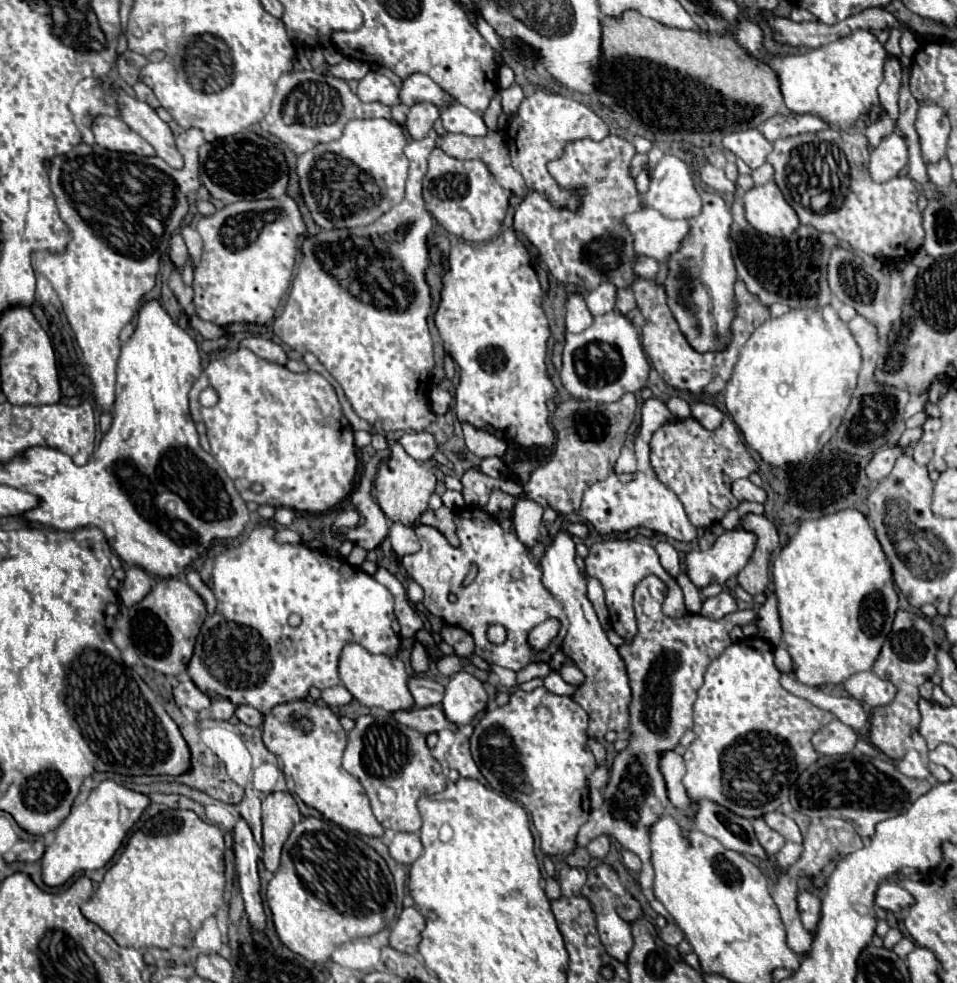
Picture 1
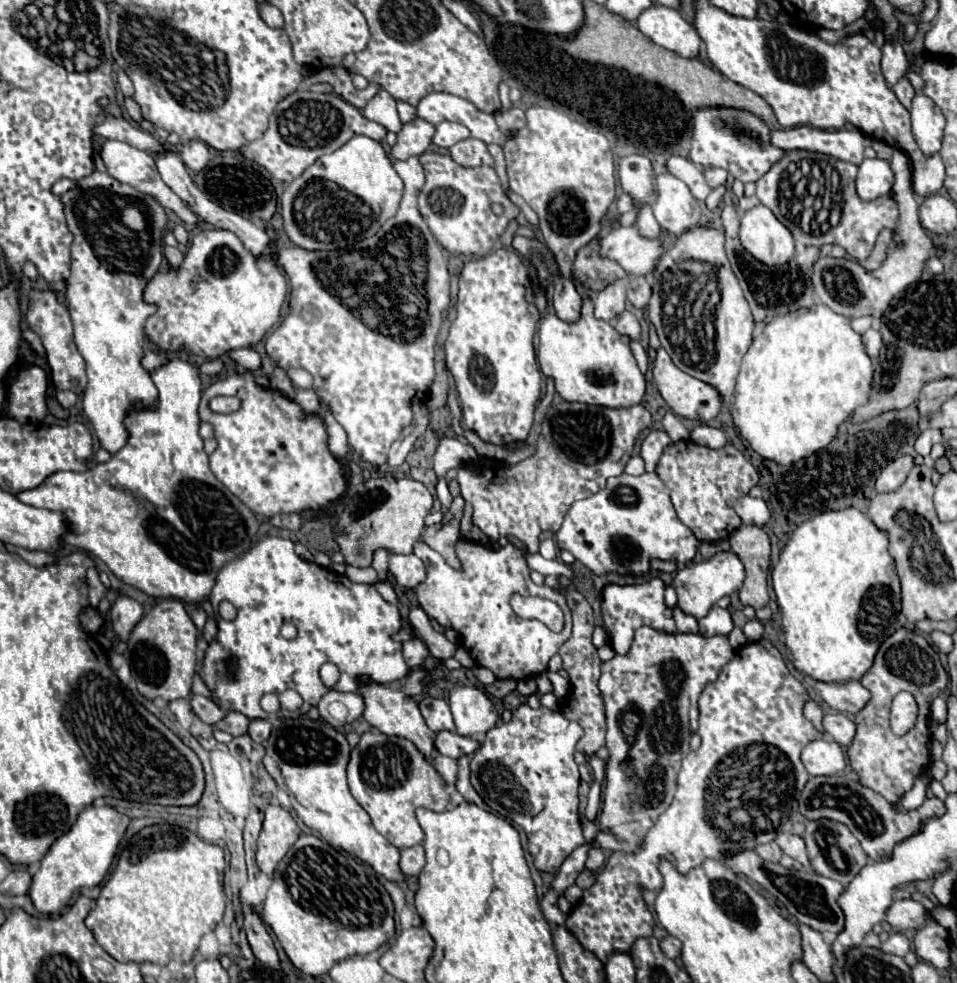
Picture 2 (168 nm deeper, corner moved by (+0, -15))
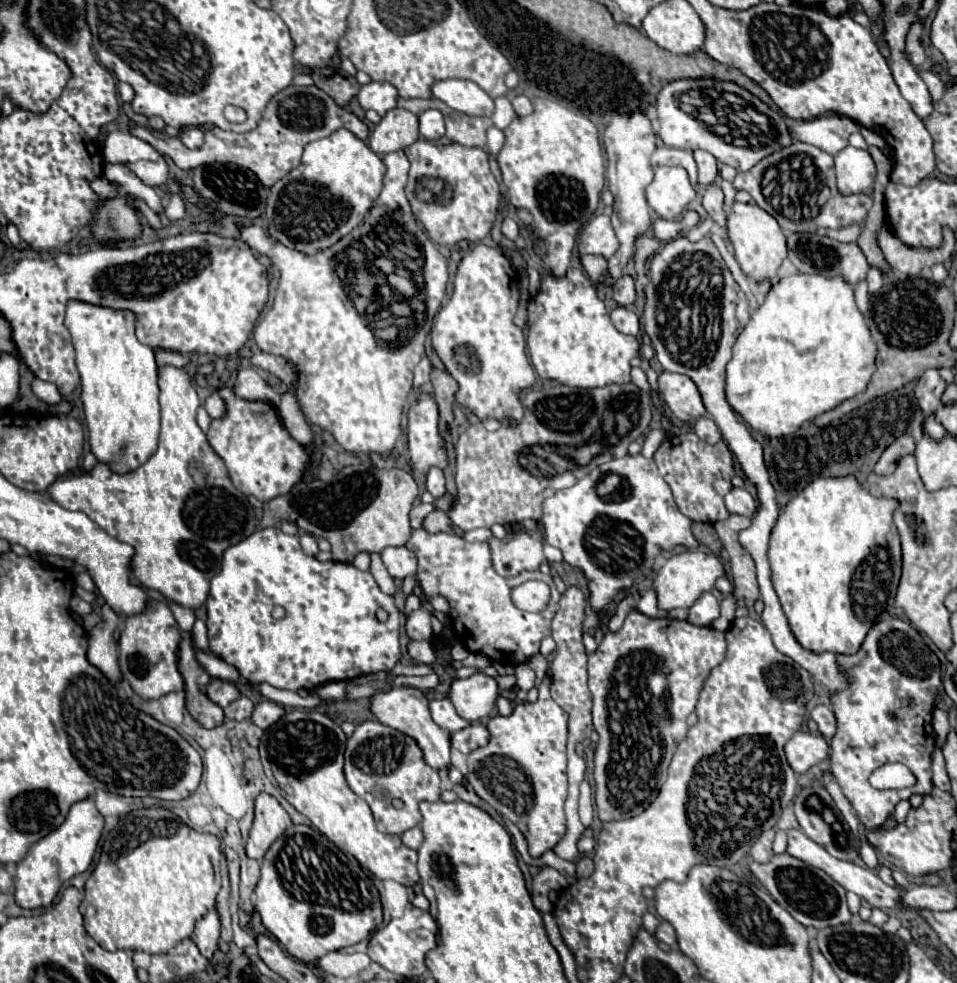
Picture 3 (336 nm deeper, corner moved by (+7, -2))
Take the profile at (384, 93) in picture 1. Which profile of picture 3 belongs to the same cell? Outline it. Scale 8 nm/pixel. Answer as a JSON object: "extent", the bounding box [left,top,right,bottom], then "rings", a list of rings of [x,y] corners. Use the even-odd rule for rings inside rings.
{"extent":[356,81,398,117],"rings":[[[370,81],[360,87],[356,97],[358,97],[358,103],[362,109],[374,109],[378,115],[384,117],[390,109],[396,107],[398,93],[386,81]]]}

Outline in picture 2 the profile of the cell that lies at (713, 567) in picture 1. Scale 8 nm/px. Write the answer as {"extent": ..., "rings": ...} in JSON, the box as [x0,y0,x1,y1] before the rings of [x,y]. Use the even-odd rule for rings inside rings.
{"extent":[673,552,745,620],"rings":[[[717,552],[713,558],[703,560],[699,564],[691,564],[675,574],[673,588],[677,592],[677,606],[685,614],[691,614],[693,618],[701,620],[719,598],[737,592],[743,586],[743,578],[745,570],[741,560],[733,552]]]}

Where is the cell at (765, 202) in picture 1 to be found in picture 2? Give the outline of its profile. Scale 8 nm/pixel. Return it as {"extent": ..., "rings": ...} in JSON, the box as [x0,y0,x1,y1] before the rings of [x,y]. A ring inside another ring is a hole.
{"extent":[739,206,795,266],"rings":[[[765,206],[743,214],[739,238],[741,246],[765,266],[783,266],[795,256],[791,232]]]}

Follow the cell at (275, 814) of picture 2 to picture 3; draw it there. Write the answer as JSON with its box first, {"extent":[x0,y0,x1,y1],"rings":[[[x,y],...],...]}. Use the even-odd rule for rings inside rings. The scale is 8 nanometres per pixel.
{"extent":[246,793,292,861],"rings":[[[260,793],[255,801],[254,823],[246,843],[246,855],[260,861],[290,823],[292,821],[286,809],[272,795]]]}

